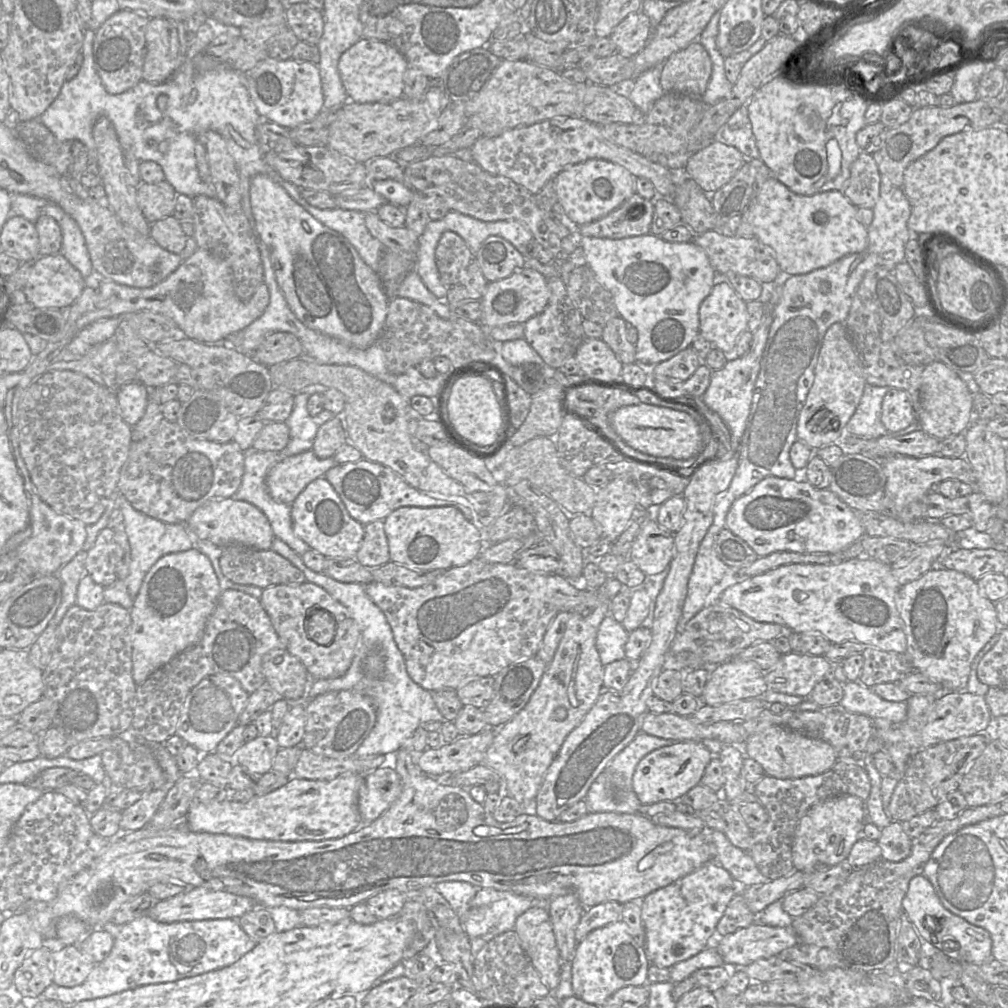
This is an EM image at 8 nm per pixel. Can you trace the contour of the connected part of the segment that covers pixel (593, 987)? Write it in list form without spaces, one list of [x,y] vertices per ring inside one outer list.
[[[621,919],[594,929],[577,943],[571,959],[574,996],[588,1004],[599,1006],[620,988],[645,985],[649,965],[643,944],[637,942]]]

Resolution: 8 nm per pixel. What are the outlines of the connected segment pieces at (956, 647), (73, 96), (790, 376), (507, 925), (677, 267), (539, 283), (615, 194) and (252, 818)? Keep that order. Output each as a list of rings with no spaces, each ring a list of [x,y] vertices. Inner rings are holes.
[[[935,566],[916,580],[908,582],[900,587],[896,594],[896,607],[902,620],[902,629],[906,636],[906,652],[912,657],[914,669],[921,672],[930,679],[941,684],[943,691],[964,691],[969,679],[971,664],[977,653],[1000,629],[997,618],[995,603],[987,599],[980,591],[977,582],[964,573],[947,569],[942,566]]]
[[[212,21],[202,24],[195,32],[187,32],[189,49],[185,60],[174,75],[161,84],[141,81],[121,94],[106,91],[96,70],[93,44],[95,31],[85,27],[81,53],[84,56],[79,73],[72,80],[65,81],[57,98],[39,117],[40,121],[59,141],[79,140],[89,151],[91,161],[96,162],[96,146],[93,126],[101,116],[106,116],[113,124],[124,153],[131,152],[140,161],[154,161],[164,172],[178,194],[190,197],[205,195],[216,198],[212,182],[200,178],[195,156],[195,143],[209,130],[220,134],[227,144],[239,171],[252,178],[263,174],[281,185],[286,192],[308,213],[323,225],[343,235],[357,250],[362,260],[378,273],[379,260],[385,250],[383,244],[373,237],[365,224],[365,213],[355,210],[319,209],[309,204],[294,184],[282,179],[277,171],[264,160],[264,150],[256,138],[256,127],[262,119],[250,97],[246,75],[228,65],[218,65],[205,72],[198,72],[195,58],[202,55],[219,30]],[[165,96],[168,100],[165,109],[158,106],[158,99]],[[142,111],[143,119],[140,117]],[[161,141],[168,141],[166,153],[159,151]]]
[[[880,174],[880,195],[872,209],[873,221],[867,227],[868,246],[864,251],[846,255],[827,267],[806,274],[789,275],[783,272],[773,282],[762,284],[759,301],[773,306],[773,321],[738,450],[738,467],[729,487],[718,495],[713,522],[700,543],[678,621],[678,632],[708,605],[711,588],[731,569],[719,559],[715,540],[726,527],[726,516],[733,502],[767,477],[791,480],[795,477],[796,468],[791,463],[789,451],[798,440],[798,418],[814,382],[815,367],[827,329],[834,323],[846,322],[856,290],[869,270],[884,267],[893,271],[897,264],[905,261],[905,246],[912,233],[907,225],[911,205],[903,189],[894,186],[886,175]]]
[[[493,888],[479,889],[465,909],[458,912],[463,929],[469,938],[472,963],[477,953],[488,941],[504,932],[513,930],[516,919],[527,909],[538,907],[548,911],[549,900]]]
[[[658,235],[607,239],[580,238],[598,282],[612,295],[618,315],[638,331],[636,362],[646,368],[692,345],[699,334],[699,308],[715,284],[716,271],[702,248],[691,242],[667,242]]]
[[[523,268],[509,277],[490,282],[480,300],[482,315],[479,324],[486,329],[511,323],[525,323],[528,319],[541,313],[550,297],[547,278],[536,270]]]
[[[589,159],[571,165],[553,179],[557,203],[578,226],[603,218],[635,193],[635,177],[625,168],[602,159]]]
[[[346,772],[331,781],[291,777],[282,787],[248,802],[231,799],[203,803],[194,800],[185,817],[192,832],[227,834],[283,842],[322,841],[344,837],[361,825],[358,792],[363,775]]]

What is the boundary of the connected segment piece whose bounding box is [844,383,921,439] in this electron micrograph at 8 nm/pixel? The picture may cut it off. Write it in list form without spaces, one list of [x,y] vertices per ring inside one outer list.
[[[866,383],[860,402],[844,427],[847,436],[877,439],[882,436],[897,437],[912,430],[921,429],[917,421],[896,433],[888,431],[881,421],[882,402],[888,386],[873,386]]]

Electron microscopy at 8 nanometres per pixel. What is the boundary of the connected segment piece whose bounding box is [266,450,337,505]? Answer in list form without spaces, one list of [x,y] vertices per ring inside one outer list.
[[[313,450],[286,457],[268,472],[267,490],[276,501],[291,505],[310,482],[336,465],[333,458],[321,459]]]

